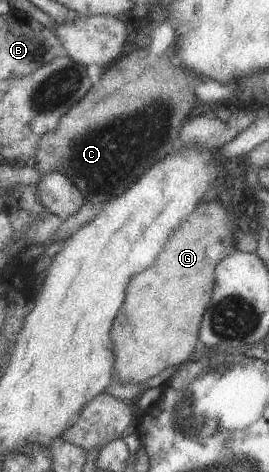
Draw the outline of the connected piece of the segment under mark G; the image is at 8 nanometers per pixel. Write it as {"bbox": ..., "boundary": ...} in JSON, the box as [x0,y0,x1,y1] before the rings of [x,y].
{"bbox":[109,201,236,384],"boundary":[[[211,201],[211,203],[199,203],[189,215],[187,223],[173,231],[167,243],[163,243],[161,251],[153,259],[149,267],[145,267],[137,273],[133,273],[127,279],[123,301],[113,318],[109,337],[113,345],[113,369],[119,379],[119,384],[137,384],[146,381],[153,375],[157,375],[167,367],[177,365],[199,345],[197,331],[200,321],[211,295],[213,287],[213,269],[218,261],[227,257],[236,250],[233,229],[235,225],[227,217],[227,211],[223,205]]]}

